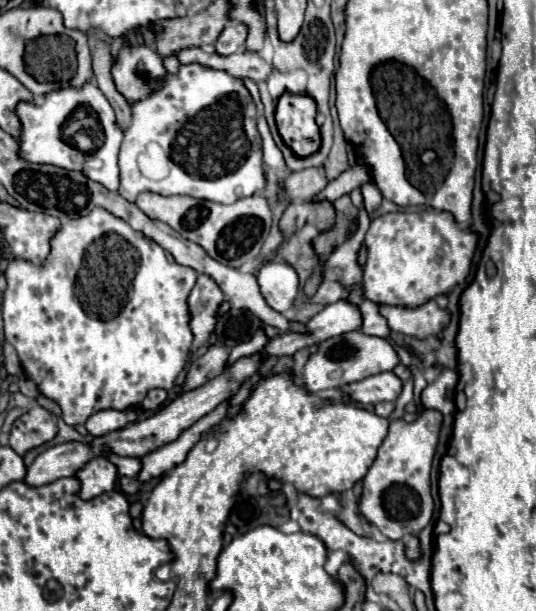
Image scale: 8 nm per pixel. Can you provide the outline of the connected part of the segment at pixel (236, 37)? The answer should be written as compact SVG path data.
M228 22L228 26L224 26L220 38L214 42L214 50L220 56L228 56L228 54L234 54L236 50L240 50L244 40L246 40L246 26L238 24L238 22Z

